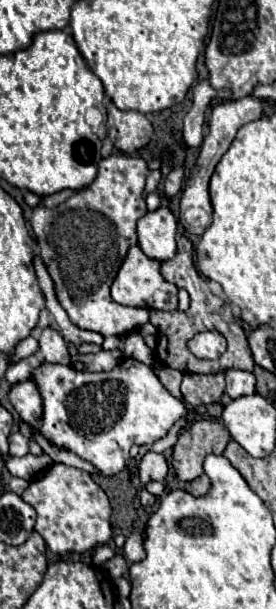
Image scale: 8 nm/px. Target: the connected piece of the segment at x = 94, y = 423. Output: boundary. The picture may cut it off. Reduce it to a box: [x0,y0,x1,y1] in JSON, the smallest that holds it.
[31,358,187,476]

